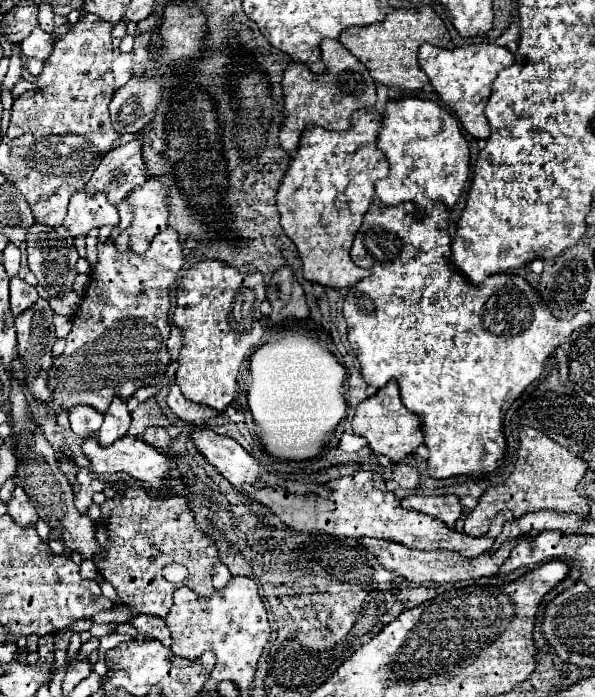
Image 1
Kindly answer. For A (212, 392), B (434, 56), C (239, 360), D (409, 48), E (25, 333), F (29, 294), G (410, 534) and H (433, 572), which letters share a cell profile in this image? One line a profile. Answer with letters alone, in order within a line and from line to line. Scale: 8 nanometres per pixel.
A C
B
D
E
F
G
H

